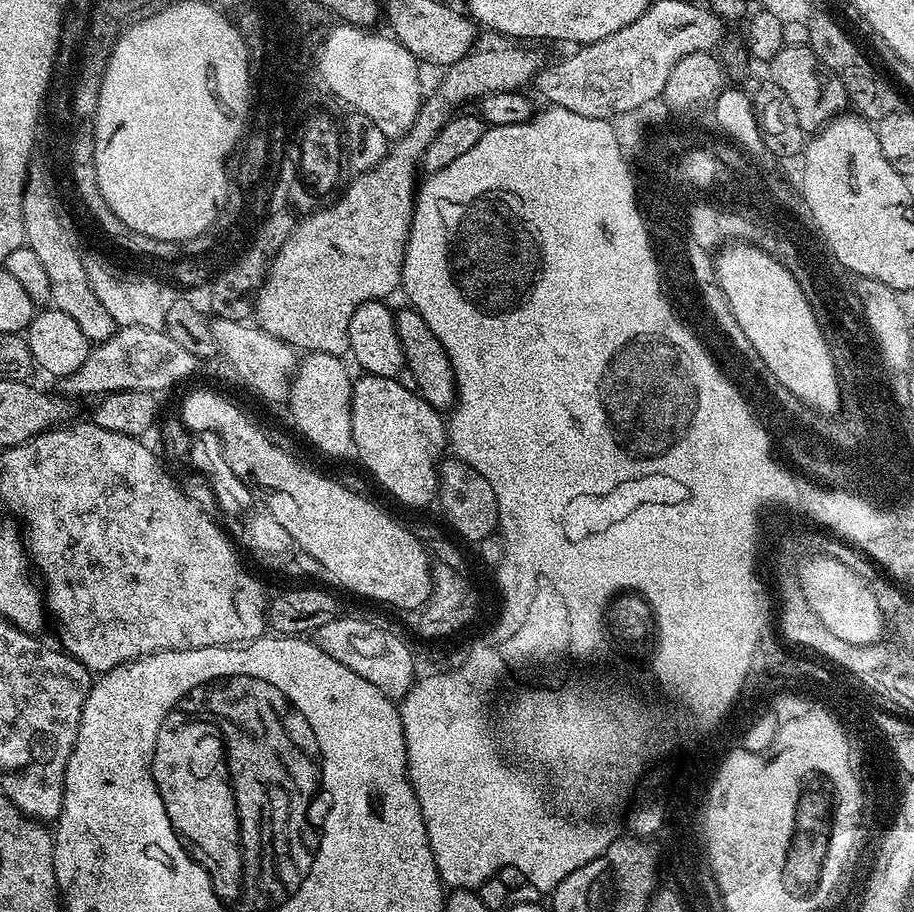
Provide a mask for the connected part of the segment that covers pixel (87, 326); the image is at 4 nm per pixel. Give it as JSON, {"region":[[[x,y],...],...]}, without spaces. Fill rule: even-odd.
{"region":[[[40,180],[25,184],[24,193],[28,195],[27,199],[22,198],[24,239],[26,246],[34,250],[34,254],[38,254],[38,259],[50,277],[51,303],[56,310],[74,318],[75,322],[78,322],[79,329],[91,342],[110,338],[116,333],[118,325],[109,311],[98,302],[90,278],[86,274],[87,263],[76,258],[72,244],[69,244],[68,236],[65,236],[64,228],[60,227],[60,222],[56,218],[56,212],[53,212],[52,201],[44,189],[44,184]]]}

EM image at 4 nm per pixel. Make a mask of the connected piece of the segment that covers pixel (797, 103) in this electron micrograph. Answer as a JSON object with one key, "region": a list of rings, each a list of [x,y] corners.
{"region":[[[785,44],[772,60],[767,61],[766,68],[772,75],[769,76],[771,83],[782,86],[794,110],[798,110],[798,122],[802,122],[805,133],[815,133],[849,107],[848,91],[842,78],[830,71],[809,47]]]}

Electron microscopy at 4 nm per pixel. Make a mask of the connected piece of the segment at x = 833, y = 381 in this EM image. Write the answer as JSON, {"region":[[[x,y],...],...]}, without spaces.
{"region":[[[748,242],[733,244],[736,244],[733,248],[719,249],[714,273],[746,338],[781,386],[796,395],[801,403],[821,414],[839,413],[840,378],[836,374],[833,351],[802,286],[780,258],[760,248],[751,248]]]}

